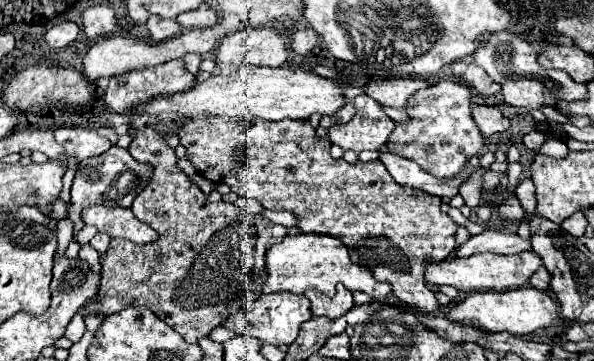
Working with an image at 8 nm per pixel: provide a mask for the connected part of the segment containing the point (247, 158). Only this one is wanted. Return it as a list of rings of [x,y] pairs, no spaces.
[[[199,118],[199,120],[189,120],[185,124],[179,126],[177,130],[177,136],[179,136],[179,144],[185,146],[187,154],[185,158],[195,166],[195,170],[219,184],[227,184],[233,192],[237,192],[241,198],[255,198],[261,202],[263,208],[269,208],[269,210],[289,210],[295,214],[297,218],[297,230],[303,232],[303,234],[311,234],[311,232],[317,232],[317,234],[327,234],[327,236],[335,236],[339,238],[341,242],[345,242],[349,246],[349,254],[353,256],[353,262],[361,262],[361,264],[367,264],[367,266],[385,266],[385,268],[391,268],[389,272],[373,272],[375,278],[383,280],[383,282],[391,282],[395,288],[393,288],[393,294],[395,298],[401,300],[401,304],[409,306],[409,308],[415,308],[423,314],[433,314],[437,310],[441,310],[441,304],[437,302],[435,294],[427,288],[427,284],[423,282],[423,258],[435,258],[435,262],[441,262],[445,258],[451,256],[451,252],[457,248],[455,246],[455,232],[457,232],[457,224],[445,214],[441,212],[441,198],[439,196],[431,196],[431,194],[425,194],[425,192],[417,192],[417,190],[411,190],[411,188],[405,188],[405,186],[399,186],[391,174],[387,172],[387,168],[383,166],[383,162],[373,162],[373,164],[365,164],[365,162],[357,162],[357,164],[347,164],[345,160],[333,160],[331,154],[329,154],[329,148],[331,144],[327,142],[327,138],[319,138],[315,128],[307,122],[307,120],[283,120],[283,122],[267,122],[267,120],[261,120],[261,118],[251,118],[251,120],[243,120],[243,122],[223,122],[221,118]]]

